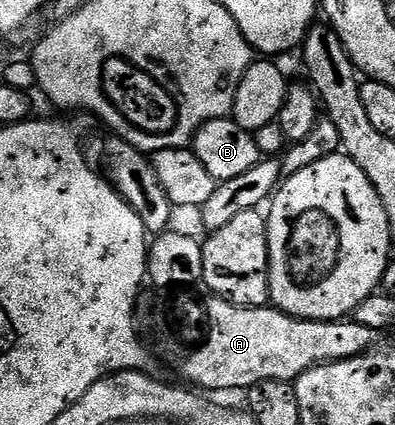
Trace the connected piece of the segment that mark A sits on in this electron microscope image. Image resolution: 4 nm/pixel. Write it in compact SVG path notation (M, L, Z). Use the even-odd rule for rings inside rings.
M213 296L208 303L212 318L211 344L186 370L186 376L197 381L204 391L246 391L263 381L294 383L316 365L361 357L377 344L377 330L362 327L354 319L311 321L291 317L275 307L252 309L249 305L235 305L217 296Z

